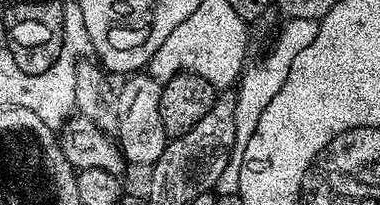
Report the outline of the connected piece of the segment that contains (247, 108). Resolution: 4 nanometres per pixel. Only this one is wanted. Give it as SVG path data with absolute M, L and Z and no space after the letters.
M296 18L295 20L287 19L285 23L286 25L279 30L278 37L275 38L266 60L260 61L259 64L251 63L243 71L236 86L235 149L241 150L248 146L248 142L252 139L252 130L256 130L256 122L260 122L260 114L264 114L268 102L272 102L272 98L276 98L276 94L280 94L280 90L284 86L284 78L288 78L288 70L292 66L292 62L296 62L296 54L300 54L300 50L305 50L318 33L317 20Z

